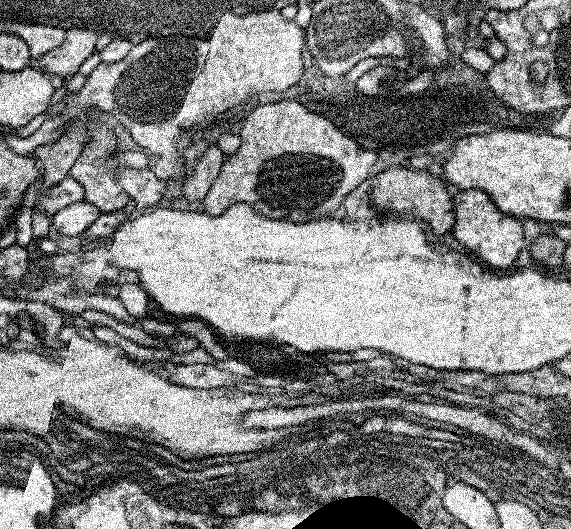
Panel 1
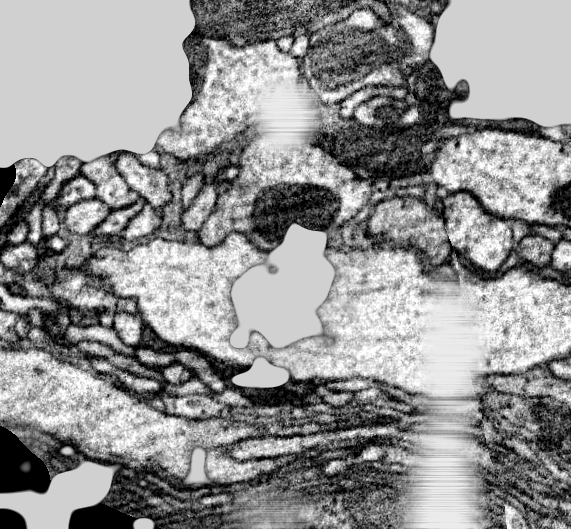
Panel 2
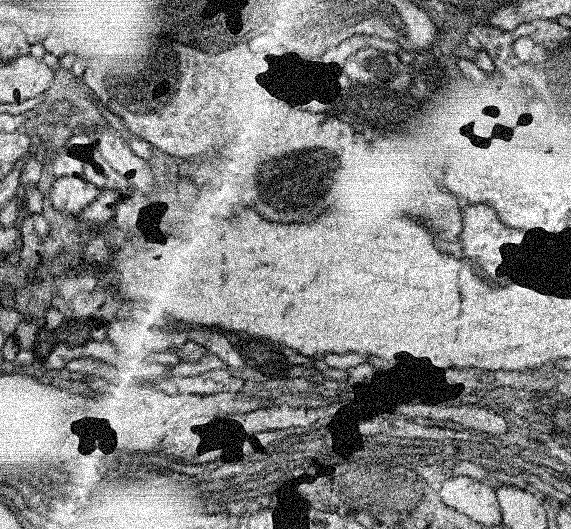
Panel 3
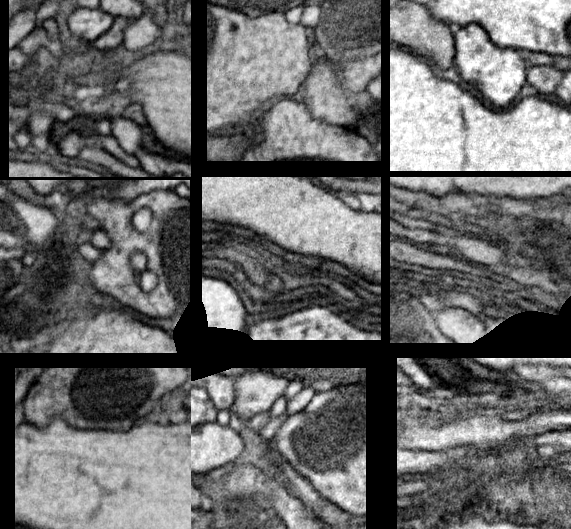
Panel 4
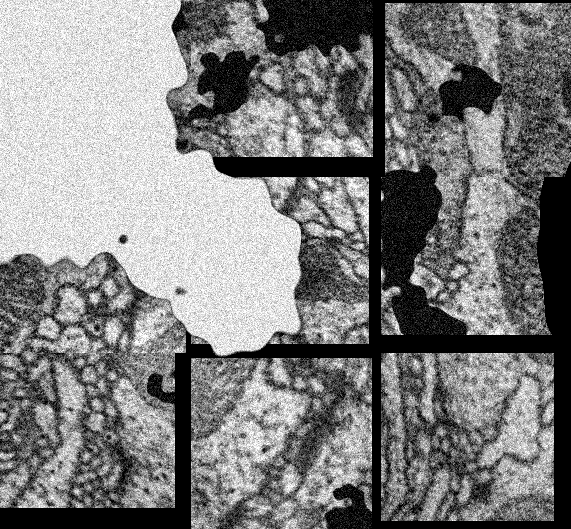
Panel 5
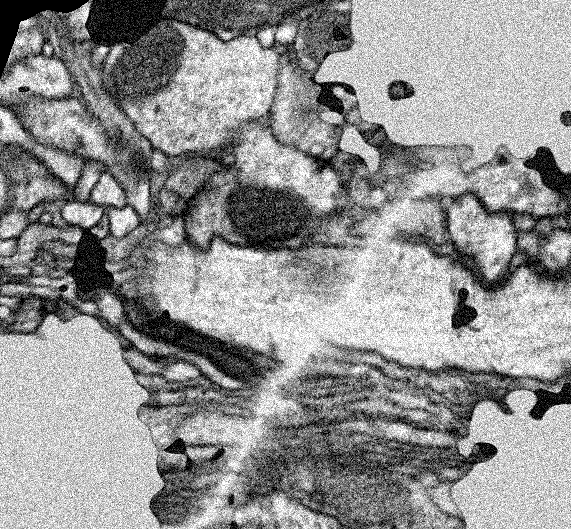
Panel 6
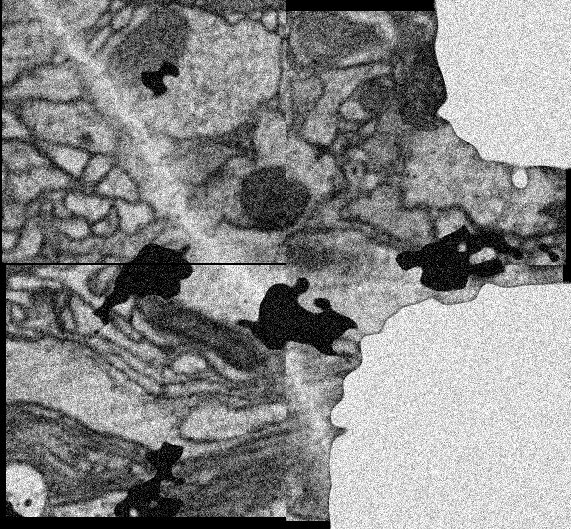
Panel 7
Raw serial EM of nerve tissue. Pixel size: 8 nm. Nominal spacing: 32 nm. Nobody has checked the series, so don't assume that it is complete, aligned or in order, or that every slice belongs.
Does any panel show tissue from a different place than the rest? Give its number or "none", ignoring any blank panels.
5

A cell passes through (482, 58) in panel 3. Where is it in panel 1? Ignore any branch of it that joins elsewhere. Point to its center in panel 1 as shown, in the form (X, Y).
(498, 51)

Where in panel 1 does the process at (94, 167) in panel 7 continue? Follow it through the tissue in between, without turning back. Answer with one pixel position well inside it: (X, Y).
(59, 197)

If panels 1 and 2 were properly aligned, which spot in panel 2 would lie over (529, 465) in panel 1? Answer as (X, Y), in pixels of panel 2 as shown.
(518, 467)

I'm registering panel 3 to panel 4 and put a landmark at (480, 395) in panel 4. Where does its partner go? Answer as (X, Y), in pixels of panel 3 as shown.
(288, 379)

